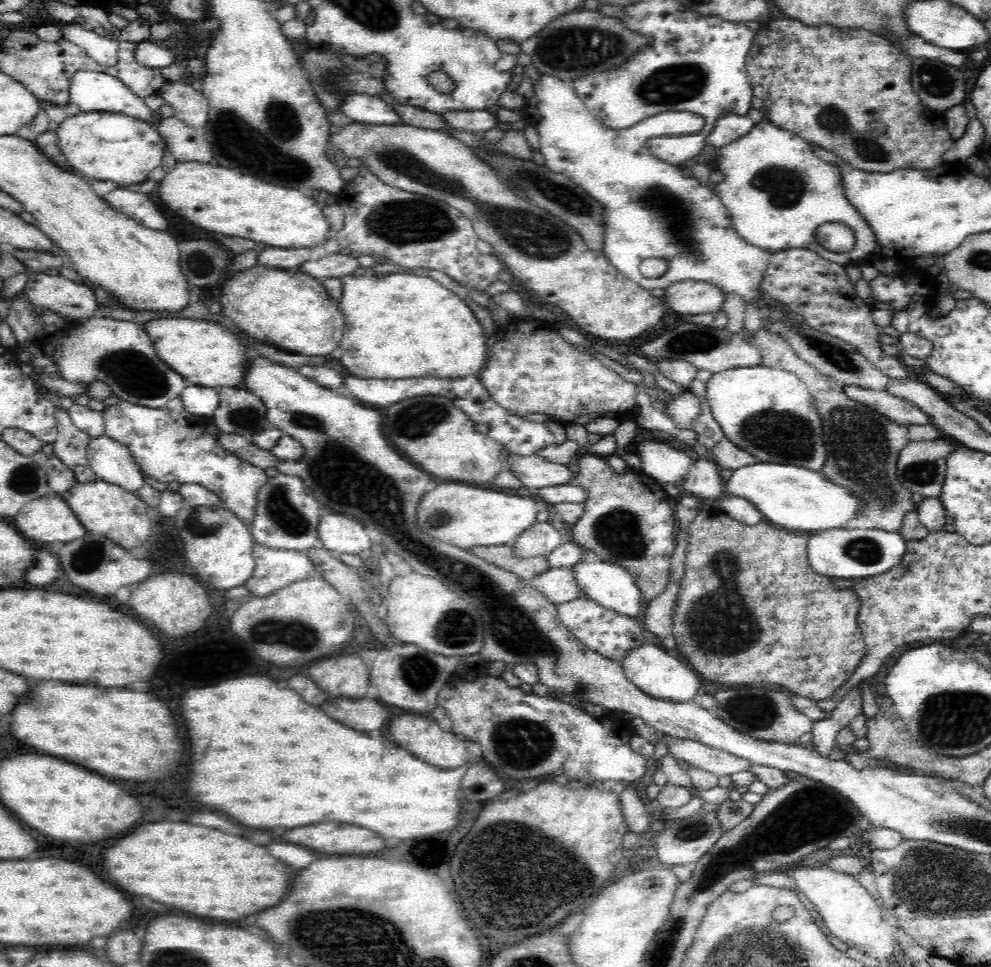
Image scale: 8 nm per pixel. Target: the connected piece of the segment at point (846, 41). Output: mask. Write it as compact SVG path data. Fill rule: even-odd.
M768 19L762 22L757 36L753 40L752 46L746 58L745 69L747 70L748 80L750 81L753 96L763 100L763 112L766 120L778 125L796 136L802 137L805 141L814 142L818 146L829 150L840 160L847 162L851 167L862 172L888 174L908 168L912 170L930 170L942 165L944 153L953 147L954 141L945 127L945 119L941 114L935 114L927 106L924 106L921 97L914 91L911 84L912 61L910 57L903 55L898 48L892 46L889 41L880 34L866 32L866 30L842 30L834 25L808 26L801 20L790 19Z

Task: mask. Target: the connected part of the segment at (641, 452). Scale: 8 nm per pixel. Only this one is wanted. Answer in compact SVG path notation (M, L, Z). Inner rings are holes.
M650 436L637 438L634 452L638 454L643 473L660 485L682 481L693 464L688 452Z

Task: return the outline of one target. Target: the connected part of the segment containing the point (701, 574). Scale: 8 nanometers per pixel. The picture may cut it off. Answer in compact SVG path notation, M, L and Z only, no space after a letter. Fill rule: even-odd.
M717 508L700 511L689 525L682 527L681 534L687 535L687 549L683 579L675 600L672 635L676 640L678 654L686 656L692 668L696 668L706 680L722 684L747 685L759 682L778 684L791 693L819 702L831 698L855 674L862 656L866 654L863 634L858 626L857 616L861 600L851 587L839 588L830 577L816 574L807 562L806 538L794 536L790 532L772 528L770 524L746 526Z

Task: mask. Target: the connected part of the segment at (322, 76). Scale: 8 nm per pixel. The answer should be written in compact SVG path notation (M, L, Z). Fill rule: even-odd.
M308 48L302 54L300 64L307 74L307 81L312 84L318 102L328 113L338 112L348 95L379 97L380 94L389 92L389 89L385 86L388 65L385 57L377 53L368 53L363 57L353 57L348 53L334 54L332 50L330 52L318 52L314 48Z

